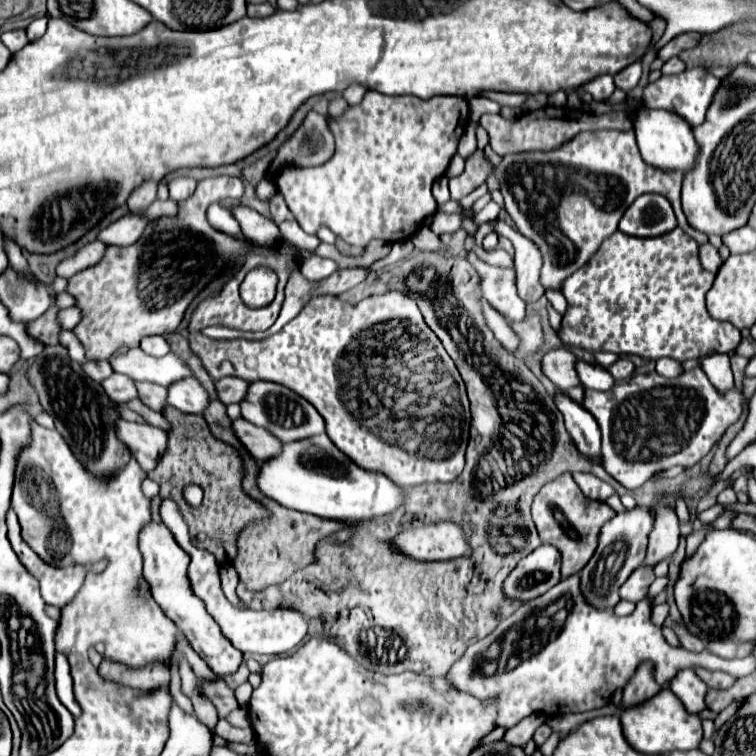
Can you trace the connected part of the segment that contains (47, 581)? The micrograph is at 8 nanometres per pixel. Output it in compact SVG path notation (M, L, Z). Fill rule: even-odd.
M22 541L12 543L12 547L18 559L22 561L22 565L28 569L28 573L38 579L40 595L48 605L62 609L82 587L84 575L86 575L84 567L66 567L66 569L48 567L48 563L44 563Z

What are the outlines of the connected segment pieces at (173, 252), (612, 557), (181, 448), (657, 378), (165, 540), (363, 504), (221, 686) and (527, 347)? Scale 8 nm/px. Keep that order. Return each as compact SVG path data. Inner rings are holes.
M212 177L198 183L192 197L178 203L178 215L176 217L160 217L152 225L148 223L142 237L130 245L130 247L116 247L110 245L96 265L72 275L68 279L66 293L74 297L76 307L82 311L80 323L72 329L72 333L78 337L86 351L86 359L108 359L112 353L116 353L120 347L138 347L142 337L148 335L168 335L176 331L180 325L186 307L194 301L194 297L208 285L214 277L222 277L232 257L242 251L242 243L228 237L226 233L220 233L210 227L206 221L206 209L210 203L216 203L220 197L232 197L232 191L244 191L242 181L236 177Z
M636 505L630 511L618 513L602 527L598 549L594 557L588 561L588 565L580 571L580 579L582 579L580 587L590 605L614 607L620 601L618 589L630 577L630 573L644 563L650 531L652 531L652 509L644 505Z
M170 405L164 407L162 415L170 423L168 447L166 447L158 467L154 471L150 471L148 477L160 485L162 499L176 501L180 513L184 515L184 519L188 523L192 543L200 549L214 553L214 557L220 563L224 563L224 561L230 563L236 557L236 535L248 523L268 517L268 511L242 491L242 481L240 481L242 473L244 473L242 459L230 445L212 437L202 415L180 413ZM188 483L196 483L204 489L204 501L198 509L188 507L182 499L182 489Z
M700 367L692 371L684 371L676 379L666 379L658 373L634 375L628 381L616 385L612 391L600 393L600 391L586 389L584 395L584 409L598 419L598 425L602 429L602 459L604 459L602 465L626 489L638 489L652 475L670 469L674 465L680 465L684 469L696 465L712 449L712 445L724 435L724 431L734 421L738 421L742 413L742 403L746 403L742 393L736 391L730 391L726 395L718 393Z
M152 521L144 531L140 531L140 553L144 557L144 577L150 583L154 601L162 607L162 611L176 623L176 627L186 635L190 647L206 661L206 665L218 677L226 677L238 671L242 663L242 653L232 647L232 643L222 635L218 623L208 615L204 603L192 593L192 587L186 577L188 555L180 549L180 545L172 539L172 533L162 521Z
M316 435L296 443L282 443L280 453L260 465L256 483L266 497L278 501L286 509L336 521L358 521L386 515L400 507L406 495L406 491L396 487L388 477L354 465L334 447L328 435Z
M224 679L200 681L198 687L200 687L200 693L212 701L220 719L238 707L236 699L234 699L234 691L224 683Z
M530 313L526 315L520 323L514 323L512 329L516 331L516 335L520 337L522 345L520 345L520 351L516 353L518 359L524 361L524 357L528 353L534 353L536 349L542 347L542 327L540 327L540 319L536 313Z

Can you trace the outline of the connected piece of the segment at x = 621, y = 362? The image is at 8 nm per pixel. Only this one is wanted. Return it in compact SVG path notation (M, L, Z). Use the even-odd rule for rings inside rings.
M618 359L614 365L608 367L608 371L612 373L612 377L614 377L616 381L622 381L622 379L628 379L628 377L632 375L634 365L632 365L628 359Z

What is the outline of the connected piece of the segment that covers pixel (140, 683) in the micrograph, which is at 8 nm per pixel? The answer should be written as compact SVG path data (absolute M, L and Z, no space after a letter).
M102 661L100 675L104 679L112 679L114 683L140 689L140 691L158 691L170 683L170 673L162 663L152 663L142 669L126 669L118 667L116 663Z

